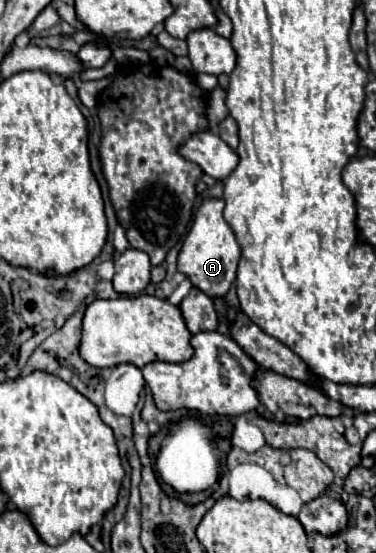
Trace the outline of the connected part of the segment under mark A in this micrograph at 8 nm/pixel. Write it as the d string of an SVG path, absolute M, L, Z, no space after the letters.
M205 199L203 205L199 207L193 225L187 233L187 239L183 243L183 249L179 253L179 261L177 261L177 269L193 283L193 287L197 287L199 291L203 291L209 297L225 297L231 283L235 281L235 273L237 273L237 263L241 257L241 247L235 239L233 229L227 225L227 221L223 219L223 209L225 203L223 199Z

